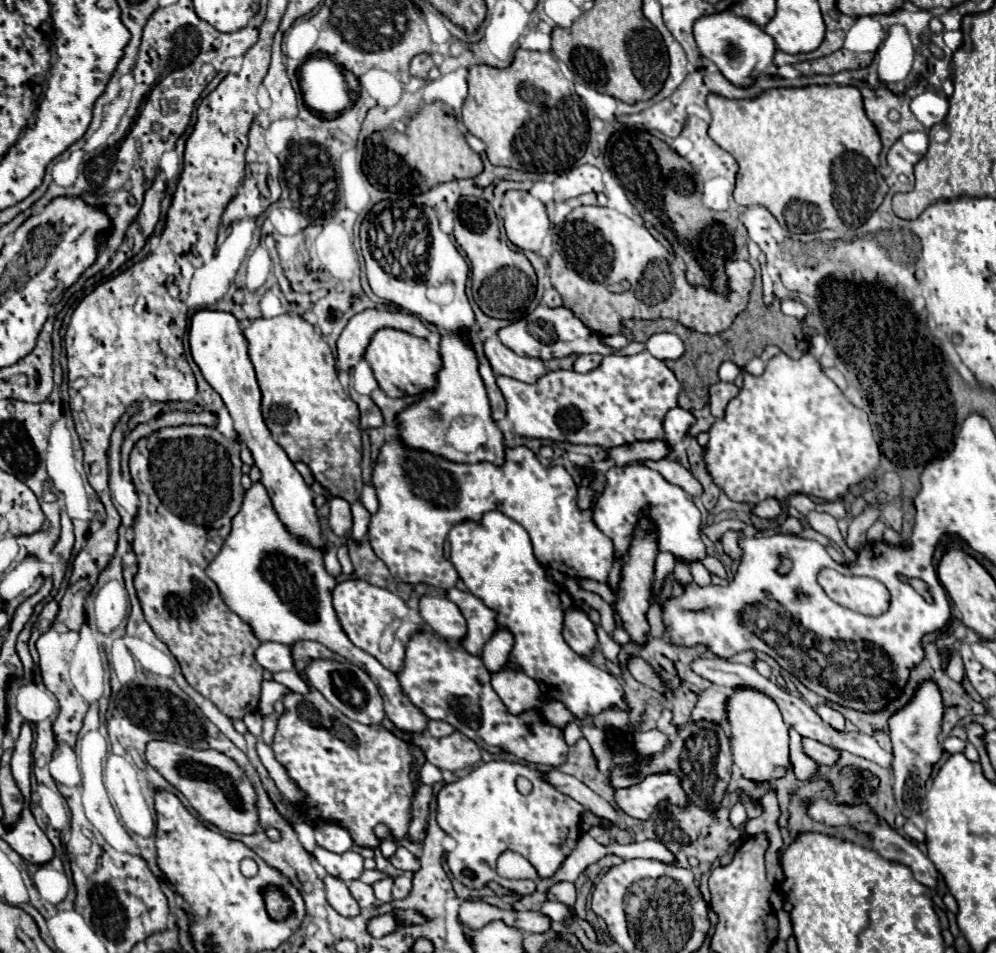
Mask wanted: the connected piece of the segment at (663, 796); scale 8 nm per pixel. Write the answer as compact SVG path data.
M648 775L640 785L630 789L616 789L616 803L620 809L636 819L648 819L652 811L662 801L672 801L676 805L688 805L688 797L682 791L680 779L666 775Z

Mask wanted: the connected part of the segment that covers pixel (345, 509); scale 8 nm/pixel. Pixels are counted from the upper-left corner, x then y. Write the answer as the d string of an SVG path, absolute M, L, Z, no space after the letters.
M334 497L330 499L330 515L328 515L328 527L332 529L334 535L338 537L346 537L352 529L352 511L350 511L350 503L344 501L342 497Z

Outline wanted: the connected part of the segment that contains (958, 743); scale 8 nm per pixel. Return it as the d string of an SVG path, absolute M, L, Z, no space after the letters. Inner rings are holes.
M948 737L943 741L942 746L950 755L954 755L954 753L964 753L966 741L962 741L962 739L958 739L958 737Z

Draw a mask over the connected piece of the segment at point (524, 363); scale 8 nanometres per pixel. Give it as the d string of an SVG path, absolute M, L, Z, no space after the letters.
M498 337L484 341L484 353L496 375L506 375L524 383L536 383L548 371L542 359L516 355Z

